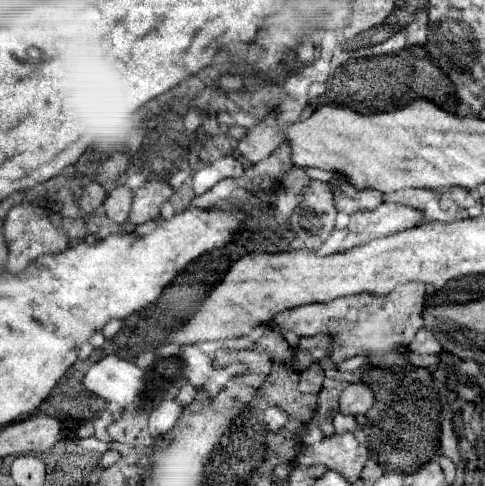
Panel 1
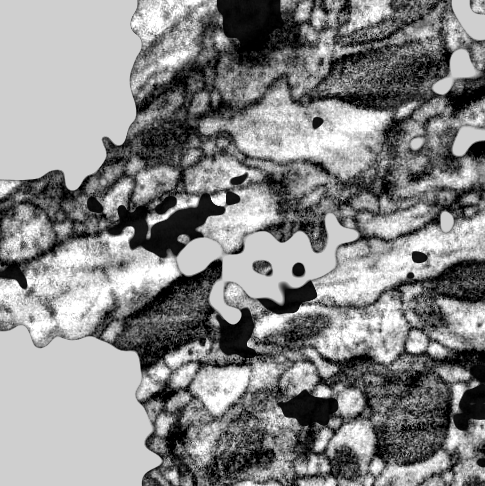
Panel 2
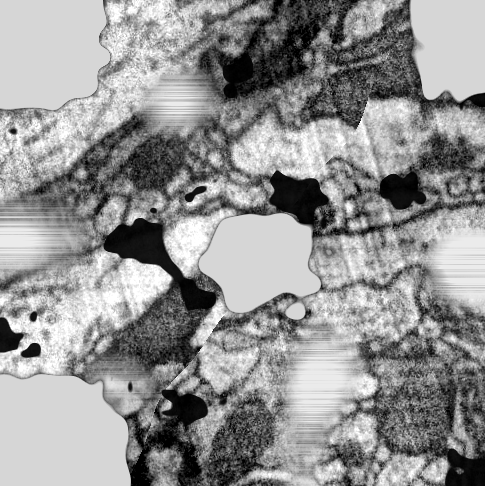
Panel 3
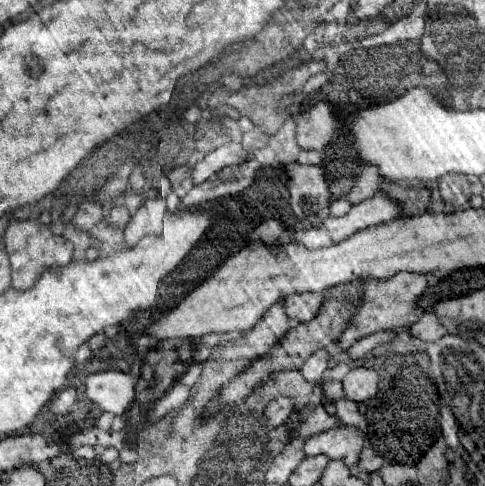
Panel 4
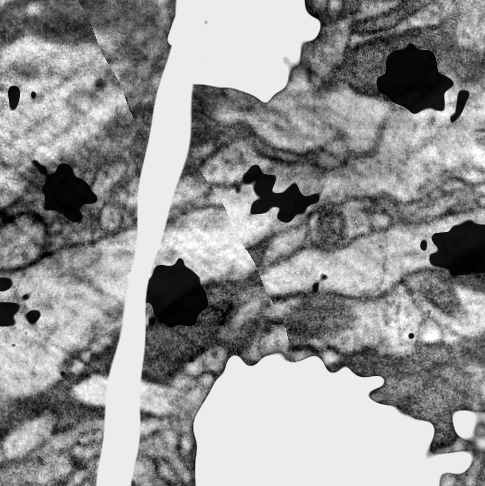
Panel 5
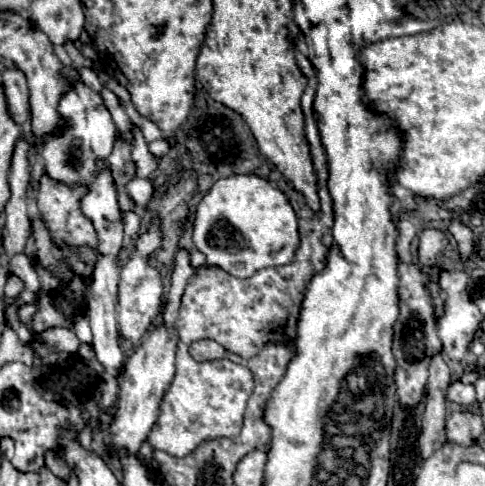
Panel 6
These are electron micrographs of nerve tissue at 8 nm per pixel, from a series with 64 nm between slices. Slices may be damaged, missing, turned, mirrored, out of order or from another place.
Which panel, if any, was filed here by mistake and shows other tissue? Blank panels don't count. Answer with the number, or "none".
6

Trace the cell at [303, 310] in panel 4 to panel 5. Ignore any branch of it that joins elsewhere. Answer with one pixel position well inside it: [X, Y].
[389, 325]

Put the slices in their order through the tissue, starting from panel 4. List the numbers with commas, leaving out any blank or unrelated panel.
4, 1, 3, 2, 5

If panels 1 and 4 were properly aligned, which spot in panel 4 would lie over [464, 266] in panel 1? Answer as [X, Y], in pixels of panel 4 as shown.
[465, 255]

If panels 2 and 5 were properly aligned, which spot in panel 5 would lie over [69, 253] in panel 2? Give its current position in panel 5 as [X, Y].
[58, 263]

